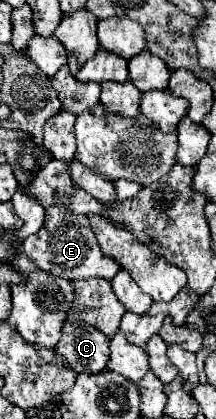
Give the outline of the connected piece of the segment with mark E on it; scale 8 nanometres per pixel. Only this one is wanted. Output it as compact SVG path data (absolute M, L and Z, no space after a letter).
M65 195L59 199L59 203L53 203L47 213L43 227L35 233L29 235L23 241L23 253L43 271L65 277L65 279L89 279L89 277L103 277L103 279L113 279L115 273L121 269L115 259L105 257L99 249L99 243L95 239L95 233L91 231L89 219L85 215L75 215L71 213L69 207L71 195Z

